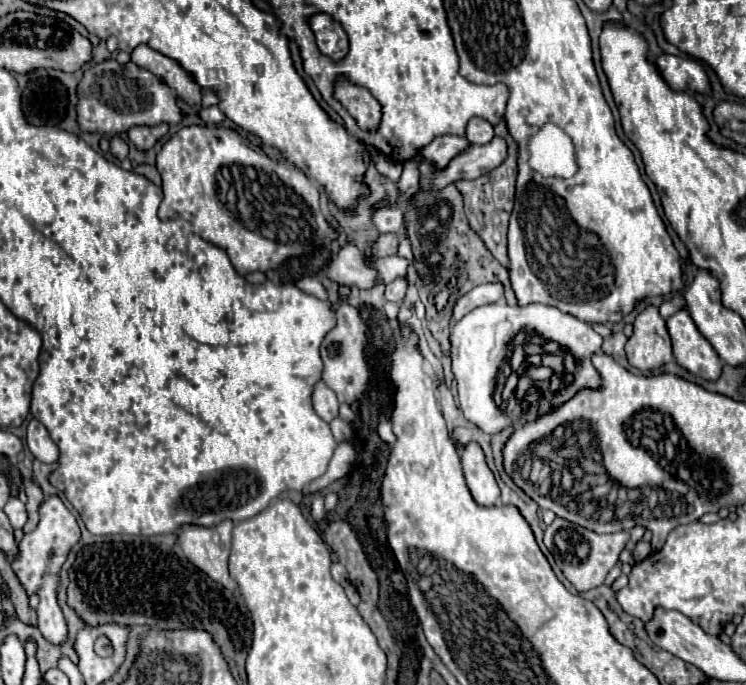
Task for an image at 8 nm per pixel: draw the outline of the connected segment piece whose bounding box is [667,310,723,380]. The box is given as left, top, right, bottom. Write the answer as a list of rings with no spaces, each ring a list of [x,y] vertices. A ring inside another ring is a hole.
[[[677,310],[667,320],[667,330],[673,340],[673,356],[681,368],[703,380],[717,380],[721,376],[721,358],[697,330],[687,310]]]

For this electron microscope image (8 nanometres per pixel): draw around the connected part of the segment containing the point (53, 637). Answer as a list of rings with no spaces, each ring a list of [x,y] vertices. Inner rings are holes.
[[[59,496],[49,497],[39,509],[39,523],[35,531],[25,534],[24,538],[17,544],[19,552],[13,560],[13,570],[25,588],[27,596],[37,594],[39,596],[39,606],[37,606],[37,616],[39,616],[39,630],[43,638],[55,646],[61,646],[67,636],[67,620],[63,616],[63,610],[57,604],[57,588],[59,588],[59,572],[63,562],[69,556],[69,550],[73,544],[79,542],[81,530],[75,520],[75,516],[67,510],[63,500]]]

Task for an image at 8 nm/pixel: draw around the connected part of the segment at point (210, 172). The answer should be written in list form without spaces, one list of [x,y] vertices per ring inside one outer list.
[[[189,126],[171,136],[157,154],[157,170],[163,178],[163,202],[159,216],[163,220],[181,216],[191,222],[193,232],[205,242],[227,252],[231,264],[241,276],[247,272],[275,270],[283,260],[309,254],[317,246],[337,238],[319,208],[319,188],[299,168],[271,160],[261,148],[229,128]]]

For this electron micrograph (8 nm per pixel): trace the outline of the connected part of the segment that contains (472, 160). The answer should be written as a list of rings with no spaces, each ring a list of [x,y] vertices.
[[[495,136],[489,144],[477,146],[471,144],[469,152],[461,152],[445,172],[429,172],[429,164],[421,160],[421,156],[415,158],[419,162],[421,170],[421,190],[437,190],[445,184],[457,182],[457,180],[475,180],[477,176],[483,176],[485,172],[491,172],[507,158],[507,142],[499,136]]]

